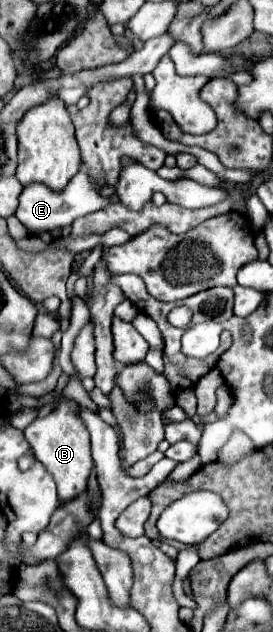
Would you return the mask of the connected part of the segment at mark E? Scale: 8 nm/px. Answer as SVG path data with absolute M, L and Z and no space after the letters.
M80 170L68 182L68 186L60 192L48 190L48 186L42 182L32 182L32 184L24 186L18 202L20 204L16 210L16 218L30 230L30 234L42 234L42 232L52 232L54 228L64 228L64 226L72 224L76 218L98 212L98 210L106 208L108 204L112 204L108 198L98 194L96 186L92 184L92 180L88 178L88 174L84 170Z

